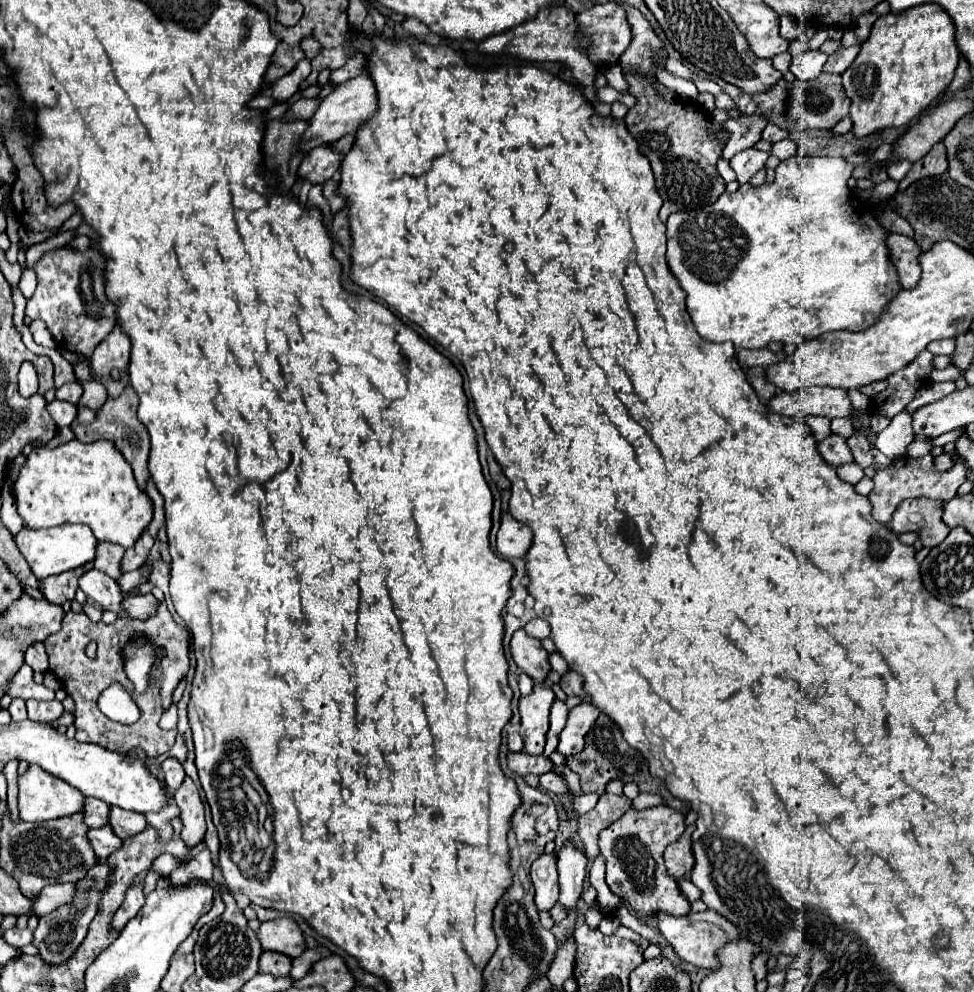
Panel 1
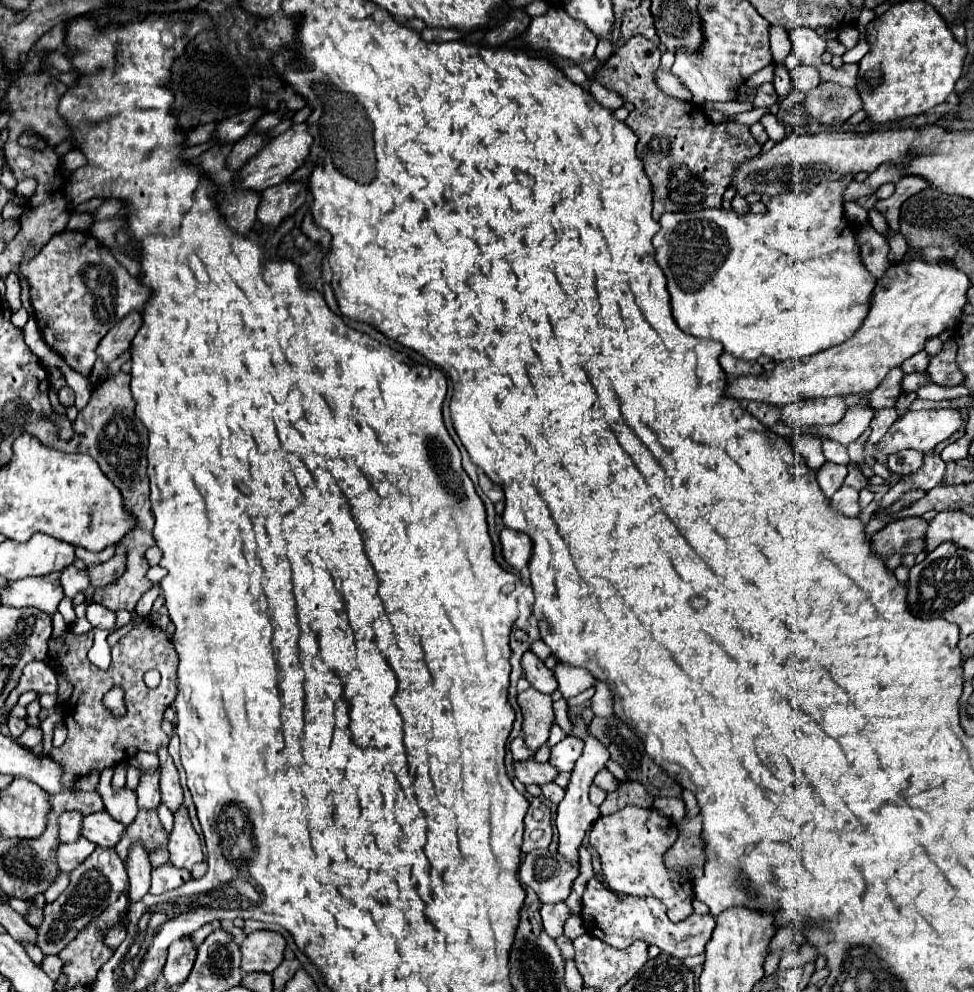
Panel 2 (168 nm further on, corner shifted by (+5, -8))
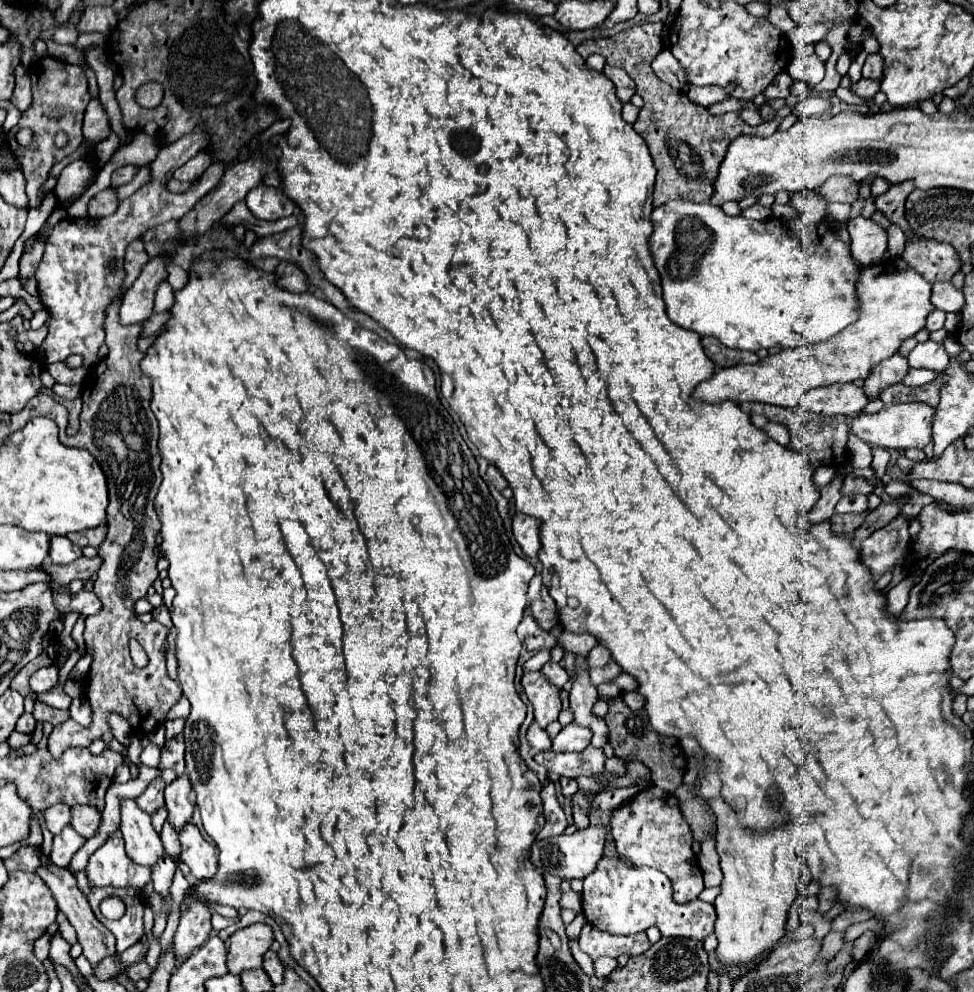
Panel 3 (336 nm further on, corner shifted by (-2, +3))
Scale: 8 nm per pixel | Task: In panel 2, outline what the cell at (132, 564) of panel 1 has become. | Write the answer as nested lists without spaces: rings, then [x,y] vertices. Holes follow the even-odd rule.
[[[122,545],[116,551],[116,557],[112,557],[110,561],[90,567],[90,579],[92,579],[92,589],[102,589],[110,583],[114,583],[126,569],[126,549],[122,549]]]

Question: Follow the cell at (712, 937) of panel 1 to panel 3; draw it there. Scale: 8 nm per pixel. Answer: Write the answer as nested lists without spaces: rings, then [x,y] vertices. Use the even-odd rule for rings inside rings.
[[[603,856],[595,870],[583,880],[581,906],[589,924],[611,934],[635,934],[645,932],[649,926],[657,926],[663,936],[673,938],[697,938],[703,940],[713,932],[717,920],[715,906],[695,900],[677,904],[671,898],[671,882],[665,874],[653,868],[631,866],[621,858]]]

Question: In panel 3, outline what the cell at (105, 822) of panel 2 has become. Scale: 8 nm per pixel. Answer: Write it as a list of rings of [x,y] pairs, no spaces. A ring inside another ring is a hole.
[[[73,806],[73,820],[69,824],[79,836],[91,838],[101,824],[101,814],[93,806]]]

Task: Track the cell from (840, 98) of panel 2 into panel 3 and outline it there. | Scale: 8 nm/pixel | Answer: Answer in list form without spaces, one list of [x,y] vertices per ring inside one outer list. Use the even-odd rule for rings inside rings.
[[[861,78],[857,84],[851,86],[851,90],[861,96],[861,98],[873,98],[877,92],[879,92],[879,84],[873,82],[873,80],[867,80],[867,78]]]

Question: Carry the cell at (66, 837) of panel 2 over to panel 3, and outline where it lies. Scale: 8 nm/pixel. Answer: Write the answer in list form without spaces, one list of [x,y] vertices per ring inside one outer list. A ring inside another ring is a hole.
[[[57,804],[57,806],[51,806],[47,810],[43,810],[43,816],[45,816],[45,826],[51,834],[59,834],[71,820],[71,806],[67,804]]]

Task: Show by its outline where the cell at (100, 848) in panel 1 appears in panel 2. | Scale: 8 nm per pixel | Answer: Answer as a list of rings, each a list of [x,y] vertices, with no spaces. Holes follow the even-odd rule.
[[[80,837],[80,841],[74,843],[62,843],[58,847],[56,853],[56,861],[60,865],[60,869],[64,873],[70,873],[70,869],[76,869],[86,857],[90,857],[90,853],[96,849],[96,845],[92,841],[86,841],[84,837]]]

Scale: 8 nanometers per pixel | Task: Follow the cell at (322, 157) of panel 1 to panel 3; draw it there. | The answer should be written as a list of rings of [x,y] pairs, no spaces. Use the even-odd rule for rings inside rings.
[[[263,184],[253,188],[247,194],[245,202],[255,218],[267,222],[291,216],[295,212],[295,204],[279,188],[267,188]]]

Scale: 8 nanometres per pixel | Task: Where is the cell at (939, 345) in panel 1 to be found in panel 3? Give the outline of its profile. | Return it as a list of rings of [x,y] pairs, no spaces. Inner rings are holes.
[[[933,310],[933,312],[927,316],[927,324],[925,324],[925,328],[927,328],[929,332],[933,332],[933,330],[943,328],[943,322],[945,322],[945,314],[943,314],[941,310]]]

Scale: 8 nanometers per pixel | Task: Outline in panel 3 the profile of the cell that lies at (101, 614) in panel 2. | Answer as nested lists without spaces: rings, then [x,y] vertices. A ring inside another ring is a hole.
[[[81,590],[77,594],[71,594],[71,604],[69,604],[67,612],[77,612],[81,616],[91,616],[91,614],[97,614],[99,610],[101,610],[101,602],[95,596],[95,592]]]

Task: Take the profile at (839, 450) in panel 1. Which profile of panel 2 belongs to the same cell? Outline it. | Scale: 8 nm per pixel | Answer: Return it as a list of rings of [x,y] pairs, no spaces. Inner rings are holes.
[[[826,461],[818,469],[818,483],[820,483],[820,489],[826,493],[826,497],[832,497],[842,487],[846,473],[848,473],[846,465],[838,465],[838,463],[830,463],[830,461]]]

